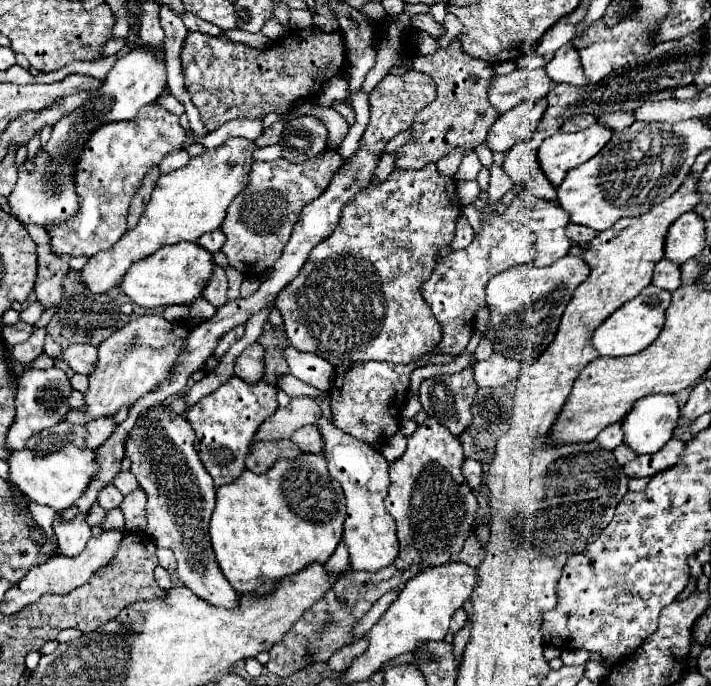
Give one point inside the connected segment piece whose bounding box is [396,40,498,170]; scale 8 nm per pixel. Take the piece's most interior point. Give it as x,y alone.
461,115

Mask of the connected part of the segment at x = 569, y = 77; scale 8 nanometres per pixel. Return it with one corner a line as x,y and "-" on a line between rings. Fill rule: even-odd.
572,46
568,50
556,50
554,58
546,64
544,70
554,82
568,82
576,86
586,84
586,78
580,66
580,54

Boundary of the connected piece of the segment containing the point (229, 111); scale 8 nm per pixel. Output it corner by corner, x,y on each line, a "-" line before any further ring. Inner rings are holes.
316,26
308,30
296,30
290,38
268,46
264,50
256,50
248,44
232,44
230,40
212,38
202,32
188,32
184,46
182,46
182,68
184,68
184,82
190,92
194,106
200,110
200,118
206,130
216,130
228,120
236,118
264,118
270,112
282,114
288,112
298,100
310,98
320,92
320,86
338,72
344,70
344,38
340,32
322,32

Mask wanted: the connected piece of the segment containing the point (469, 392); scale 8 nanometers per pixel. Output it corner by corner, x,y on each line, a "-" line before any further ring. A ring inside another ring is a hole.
472,364
462,372
440,376
440,382
434,384
434,378
428,378
420,386
420,402
428,416
440,420
454,436
460,436
462,430
472,422
470,404
476,394
476,384
472,380

